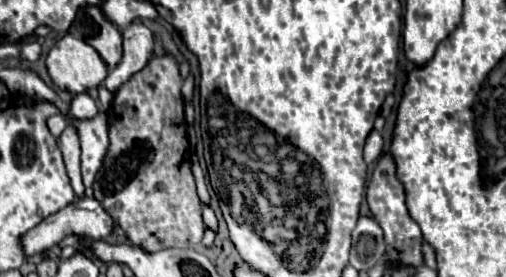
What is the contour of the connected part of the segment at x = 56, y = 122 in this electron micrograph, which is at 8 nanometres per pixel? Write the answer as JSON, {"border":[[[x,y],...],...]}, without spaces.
{"border":[[[55,114],[55,116],[47,118],[47,128],[51,130],[51,134],[53,134],[55,138],[65,130],[65,126],[67,126],[67,122],[65,122],[65,120],[63,120],[63,116],[59,116],[59,114]]]}

